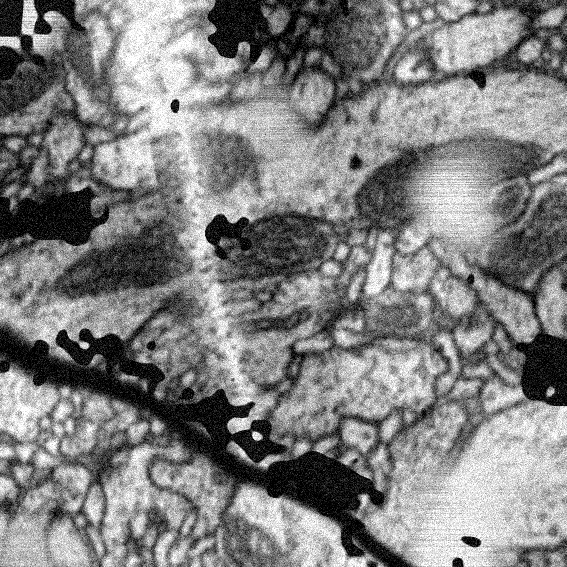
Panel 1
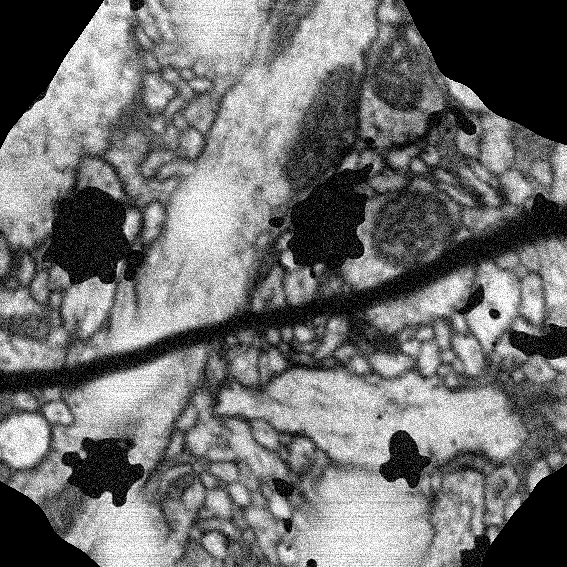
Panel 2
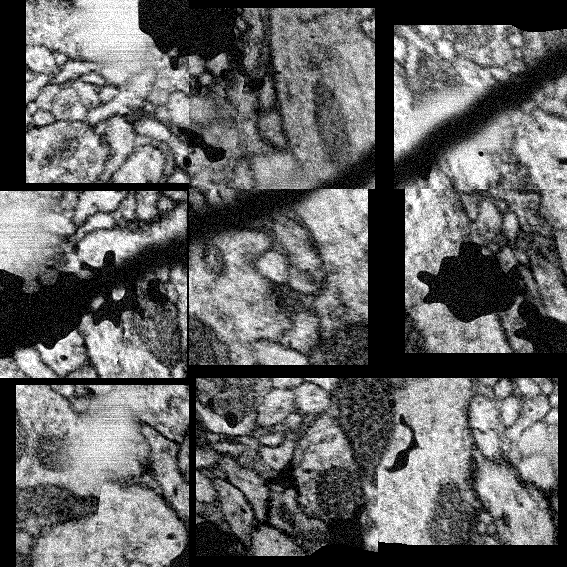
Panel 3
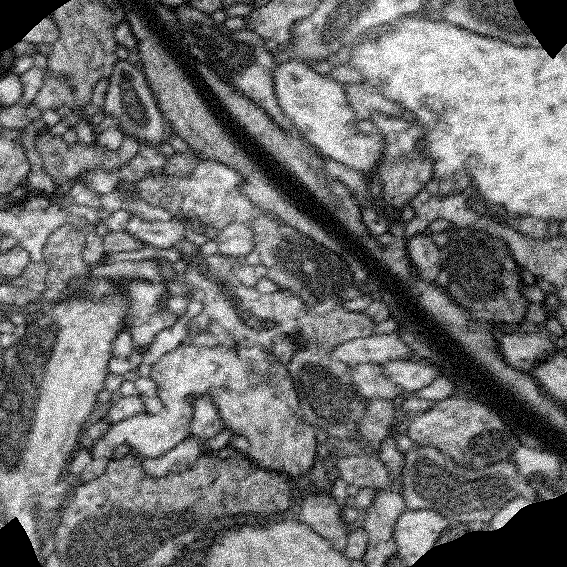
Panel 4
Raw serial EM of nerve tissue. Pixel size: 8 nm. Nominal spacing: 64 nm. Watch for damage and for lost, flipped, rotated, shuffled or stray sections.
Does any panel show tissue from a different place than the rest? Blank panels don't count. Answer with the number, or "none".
none

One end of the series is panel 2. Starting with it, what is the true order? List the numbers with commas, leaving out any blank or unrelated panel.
2, 3, 4, 1

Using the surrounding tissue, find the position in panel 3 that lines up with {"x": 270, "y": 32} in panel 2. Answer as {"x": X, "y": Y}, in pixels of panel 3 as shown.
{"x": 468, "y": 454}

